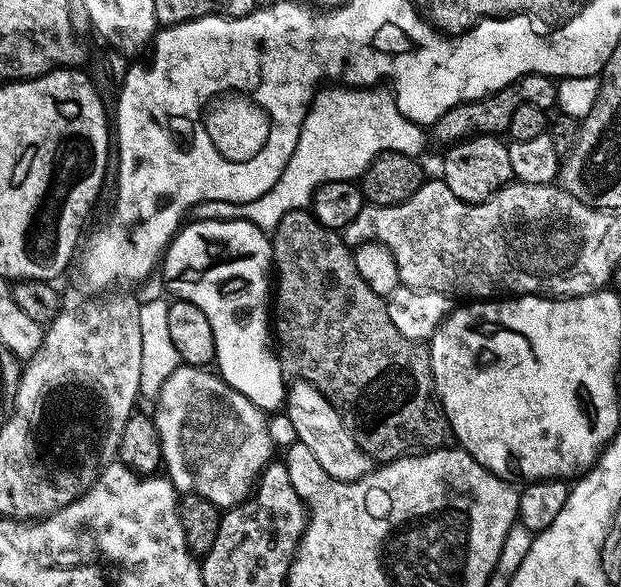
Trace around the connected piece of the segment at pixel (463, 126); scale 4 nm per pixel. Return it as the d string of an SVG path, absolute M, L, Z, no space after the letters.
M548 74L523 76L510 86L488 94L486 98L476 98L473 102L464 102L451 108L438 122L433 123L431 134L446 144L456 144L466 138L475 138L478 134L504 135L511 124L511 116L515 116L515 108L524 102L536 102L546 112L552 111L557 104L557 82Z

